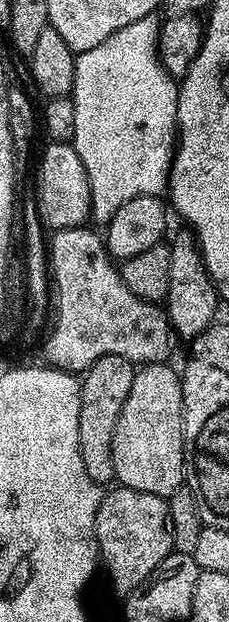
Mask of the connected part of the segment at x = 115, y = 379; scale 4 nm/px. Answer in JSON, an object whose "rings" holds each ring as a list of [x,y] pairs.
{"rings":[[[103,356],[89,366],[80,380],[78,446],[82,450],[82,466],[86,466],[86,474],[90,474],[95,484],[108,486],[115,481],[114,426],[130,390],[130,382],[134,382],[135,377],[136,368],[131,360],[121,356]]]}

